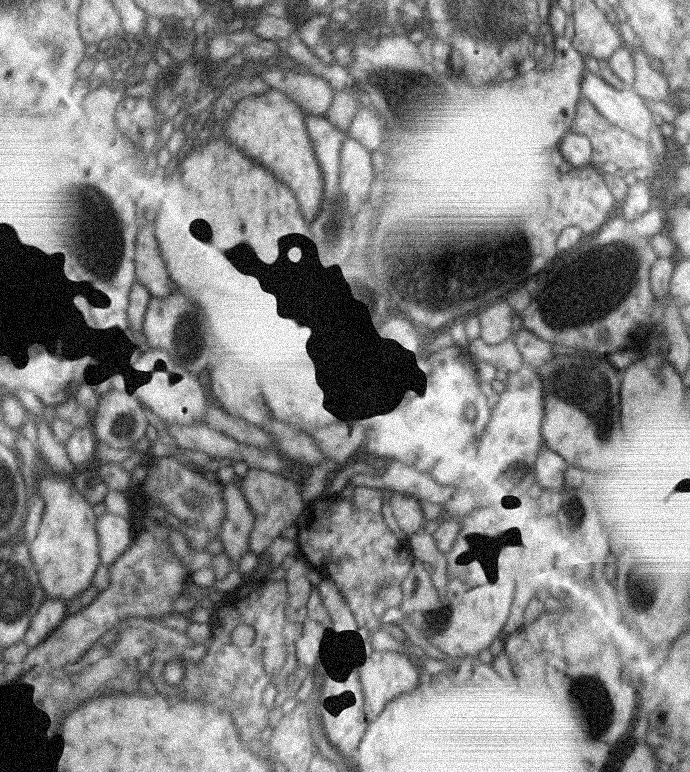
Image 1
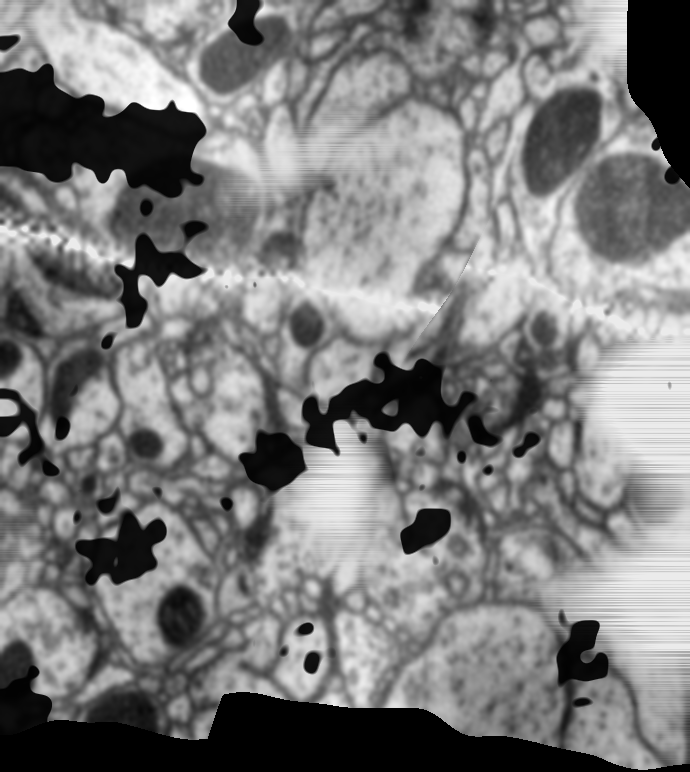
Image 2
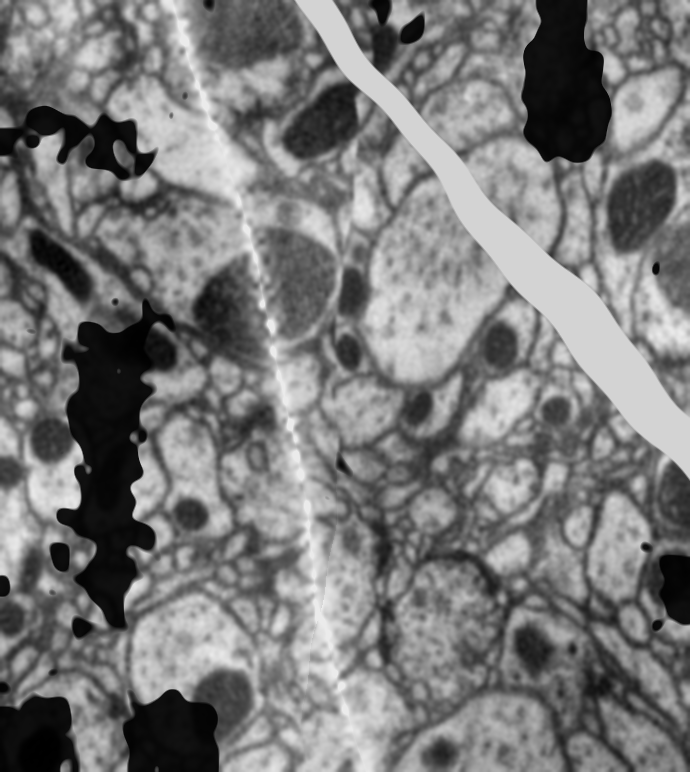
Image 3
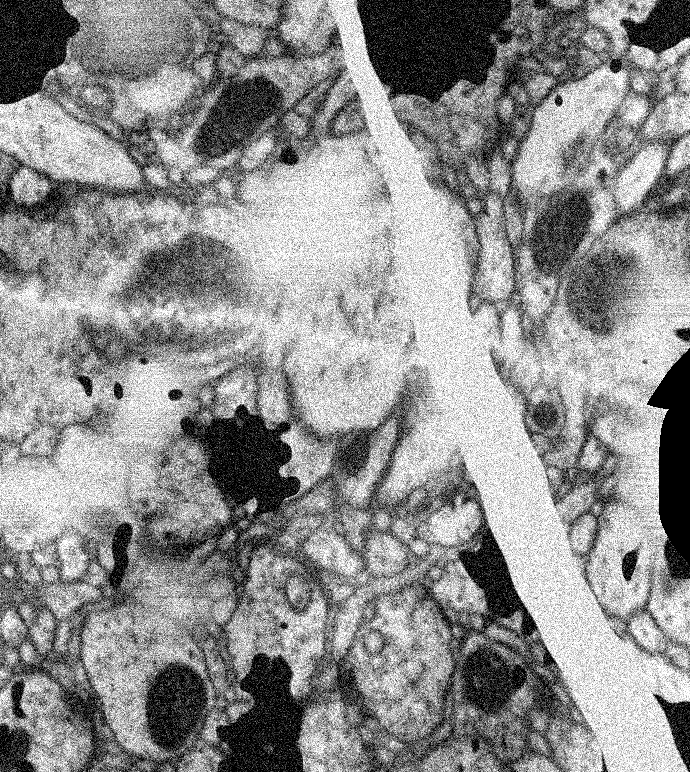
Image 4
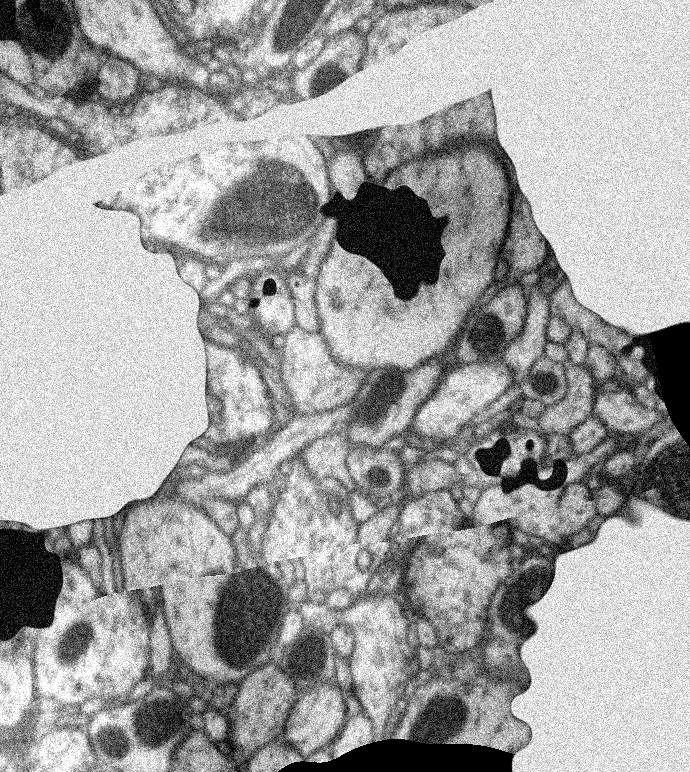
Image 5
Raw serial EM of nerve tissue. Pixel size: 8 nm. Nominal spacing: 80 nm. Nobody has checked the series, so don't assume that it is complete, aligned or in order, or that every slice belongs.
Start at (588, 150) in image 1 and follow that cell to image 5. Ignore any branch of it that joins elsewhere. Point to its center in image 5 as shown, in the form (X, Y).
(118, 81)

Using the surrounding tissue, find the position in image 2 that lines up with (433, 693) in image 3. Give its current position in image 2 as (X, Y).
(422, 625)

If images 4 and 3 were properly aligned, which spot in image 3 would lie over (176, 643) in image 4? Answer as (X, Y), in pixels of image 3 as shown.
(236, 647)

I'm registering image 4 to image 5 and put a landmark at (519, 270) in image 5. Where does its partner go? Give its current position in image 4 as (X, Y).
(493, 302)

